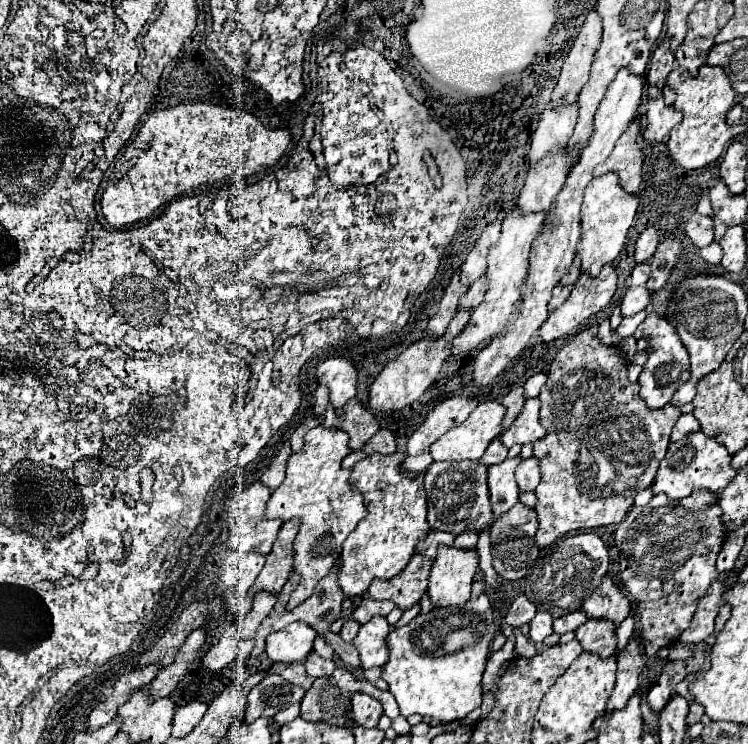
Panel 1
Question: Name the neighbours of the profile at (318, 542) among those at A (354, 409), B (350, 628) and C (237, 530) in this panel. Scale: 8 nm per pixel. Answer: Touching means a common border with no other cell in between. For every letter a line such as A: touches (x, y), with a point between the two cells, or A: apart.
A: touches (341, 430)
B: apart
C: touches (264, 511)

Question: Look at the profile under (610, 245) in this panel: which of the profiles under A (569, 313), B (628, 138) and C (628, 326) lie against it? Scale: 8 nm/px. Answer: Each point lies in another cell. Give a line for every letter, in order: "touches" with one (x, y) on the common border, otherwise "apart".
A: touches (598, 274)
B: touches (619, 182)
C: apart

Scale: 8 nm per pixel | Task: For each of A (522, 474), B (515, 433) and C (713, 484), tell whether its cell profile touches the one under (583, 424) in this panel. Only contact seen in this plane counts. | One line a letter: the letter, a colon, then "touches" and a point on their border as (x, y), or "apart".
A: touches (539, 470)
B: touches (539, 421)
C: touches (659, 463)

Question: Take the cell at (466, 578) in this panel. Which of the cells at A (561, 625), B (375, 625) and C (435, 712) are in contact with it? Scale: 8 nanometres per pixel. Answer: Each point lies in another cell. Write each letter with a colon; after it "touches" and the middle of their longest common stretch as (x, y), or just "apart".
A: apart
B: apart
C: touches (452, 606)

